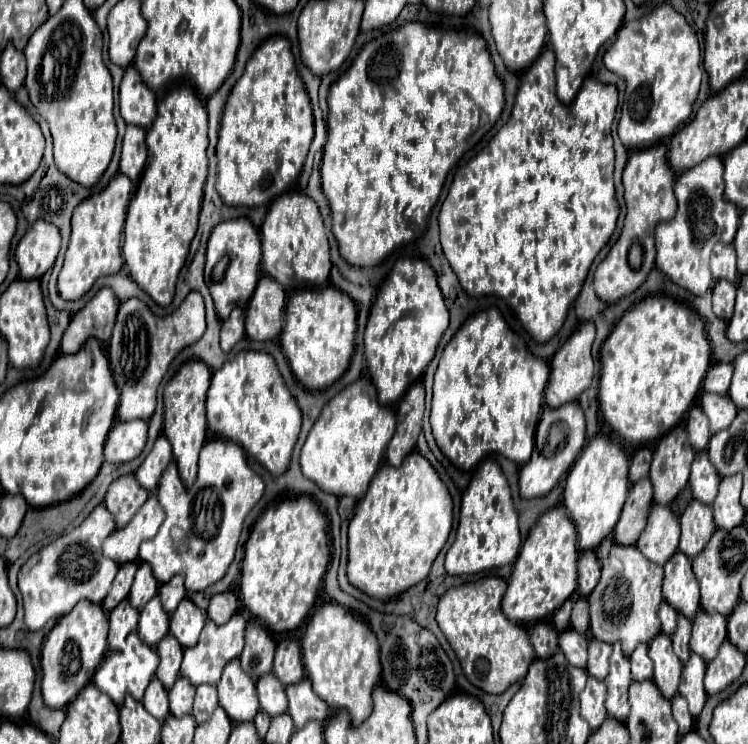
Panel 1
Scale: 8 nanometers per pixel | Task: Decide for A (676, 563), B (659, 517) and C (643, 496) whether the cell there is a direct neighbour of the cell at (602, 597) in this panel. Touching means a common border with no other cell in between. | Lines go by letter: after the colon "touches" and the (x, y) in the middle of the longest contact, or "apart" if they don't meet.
A: touches (662, 583)
B: touches (647, 556)
C: touches (624, 544)

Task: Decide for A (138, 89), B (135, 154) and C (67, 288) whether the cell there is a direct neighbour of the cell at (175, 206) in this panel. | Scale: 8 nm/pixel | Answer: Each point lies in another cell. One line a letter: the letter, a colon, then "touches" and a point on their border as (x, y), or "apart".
A: touches (155, 115)
B: touches (147, 157)
C: touches (123, 229)

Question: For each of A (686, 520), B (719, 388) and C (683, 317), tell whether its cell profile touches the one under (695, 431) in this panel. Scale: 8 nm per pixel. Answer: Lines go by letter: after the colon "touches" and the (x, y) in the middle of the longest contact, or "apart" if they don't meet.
A: apart
B: apart
C: touches (688, 413)

